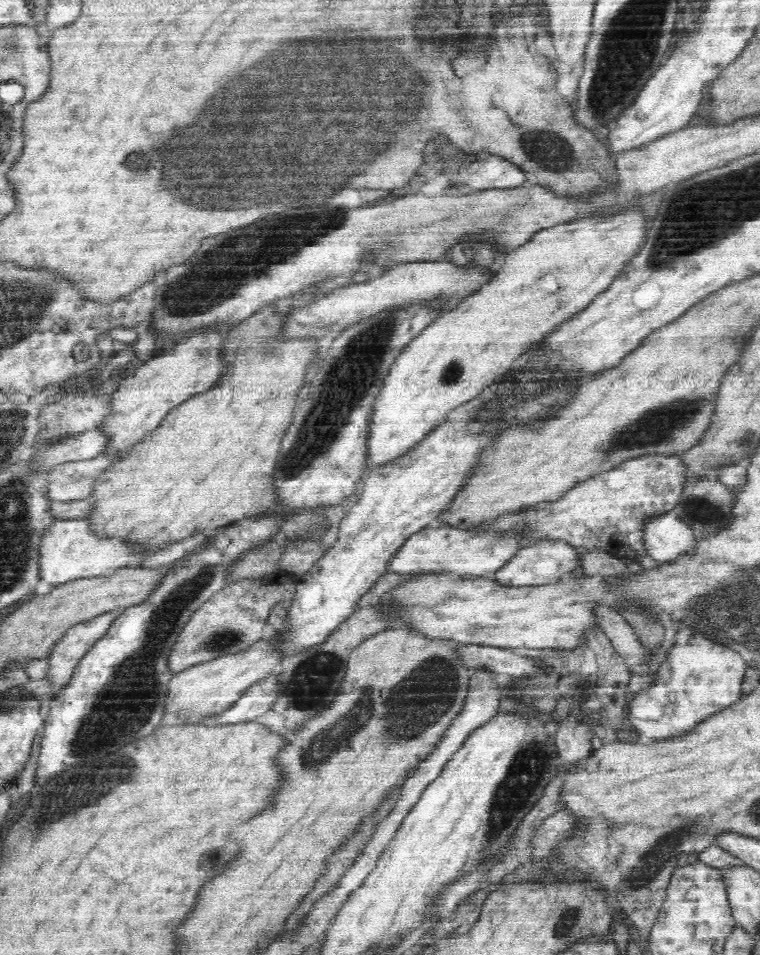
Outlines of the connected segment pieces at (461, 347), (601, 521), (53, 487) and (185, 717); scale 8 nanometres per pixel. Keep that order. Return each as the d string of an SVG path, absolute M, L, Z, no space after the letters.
M620 209L617 214L596 217L583 214L572 221L539 230L528 242L508 252L486 284L462 299L455 308L445 310L393 362L373 414L367 446L368 470L410 450L435 426L442 424L448 412L480 396L486 384L496 382L530 344L552 333L568 316L587 308L622 271L628 258L636 254L635 249L642 247L647 231L648 223L638 211Z
M646 455L643 457L638 457L620 464L616 468L612 470L607 470L606 472L597 474L596 476L590 477L589 479L584 480L580 484L577 484L574 488L568 490L567 493L563 494L562 498L559 498L557 501L553 501L552 503L545 503L541 506L538 506L536 509L528 509L524 512L520 512L514 515L506 515L505 517L500 517L498 521L491 522L489 525L484 525L483 527L476 527L475 530L488 530L490 528L494 528L496 530L506 530L506 528L512 528L512 526L519 526L520 524L527 524L531 530L531 536L533 536L533 541L529 541L529 543L534 542L535 540L542 538L560 538L560 540L564 540L568 543L571 543L572 546L578 548L584 548L586 551L602 551L604 553L608 553L616 556L618 558L619 563L622 565L626 560L636 560L640 562L640 557L646 558L649 555L648 549L645 544L645 528L647 522L653 517L659 517L660 515L665 515L671 513L675 510L675 508L679 505L683 489L684 489L684 477L682 477L682 463L680 463L680 456L677 455Z
M110 457L56 464L46 476L46 497L50 501L79 501L90 496L94 476L111 465Z
M262 639L243 653L224 655L210 662L187 668L170 678L162 716L172 717L175 724L202 725L207 718L220 716L224 711L231 709L248 686L279 670L280 666L278 655L270 649L266 639Z

